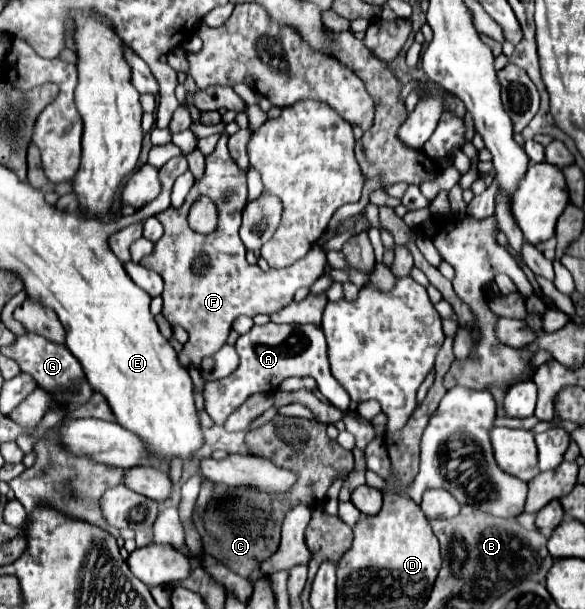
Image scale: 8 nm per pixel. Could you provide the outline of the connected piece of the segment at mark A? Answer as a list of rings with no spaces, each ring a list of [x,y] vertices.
[[[265,323],[265,325],[253,325],[249,333],[241,335],[235,343],[237,353],[241,357],[241,363],[237,371],[225,379],[211,381],[203,389],[205,399],[205,411],[213,419],[215,425],[223,425],[225,419],[243,405],[251,395],[255,393],[277,393],[279,385],[287,377],[313,377],[317,381],[319,391],[337,407],[345,409],[349,405],[349,393],[337,383],[337,379],[331,375],[329,369],[329,357],[327,357],[327,341],[319,327],[313,325],[279,325],[279,323]]]

